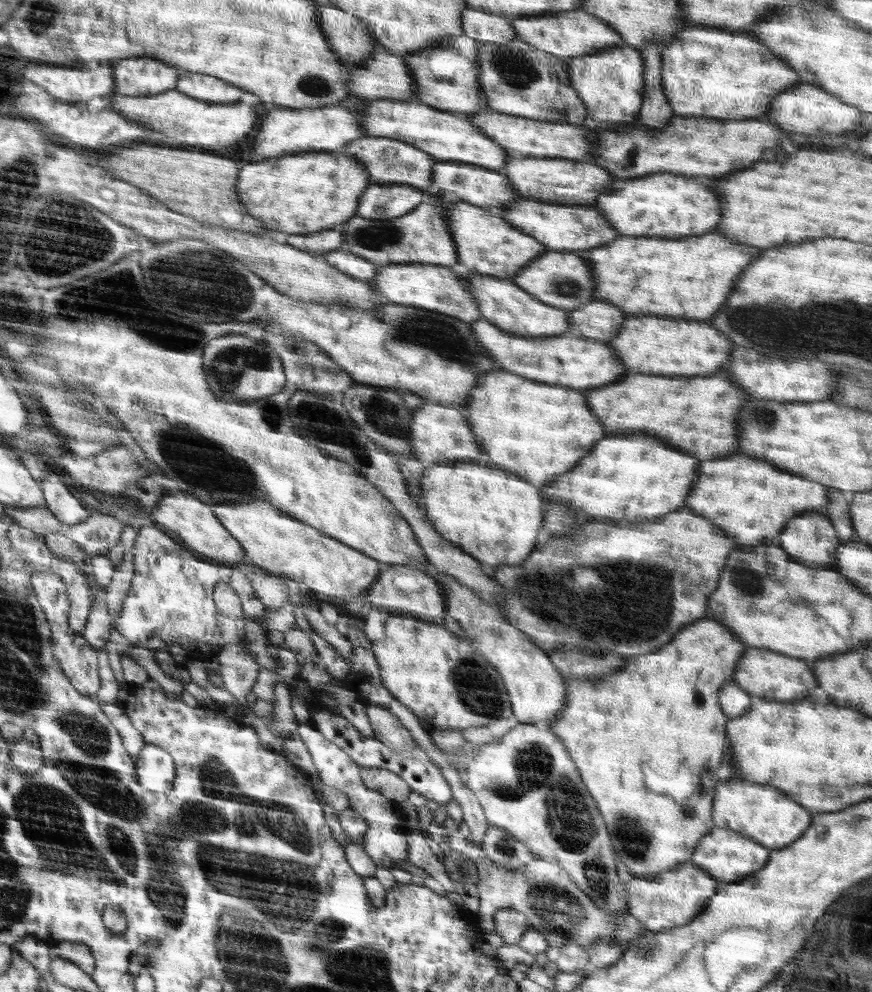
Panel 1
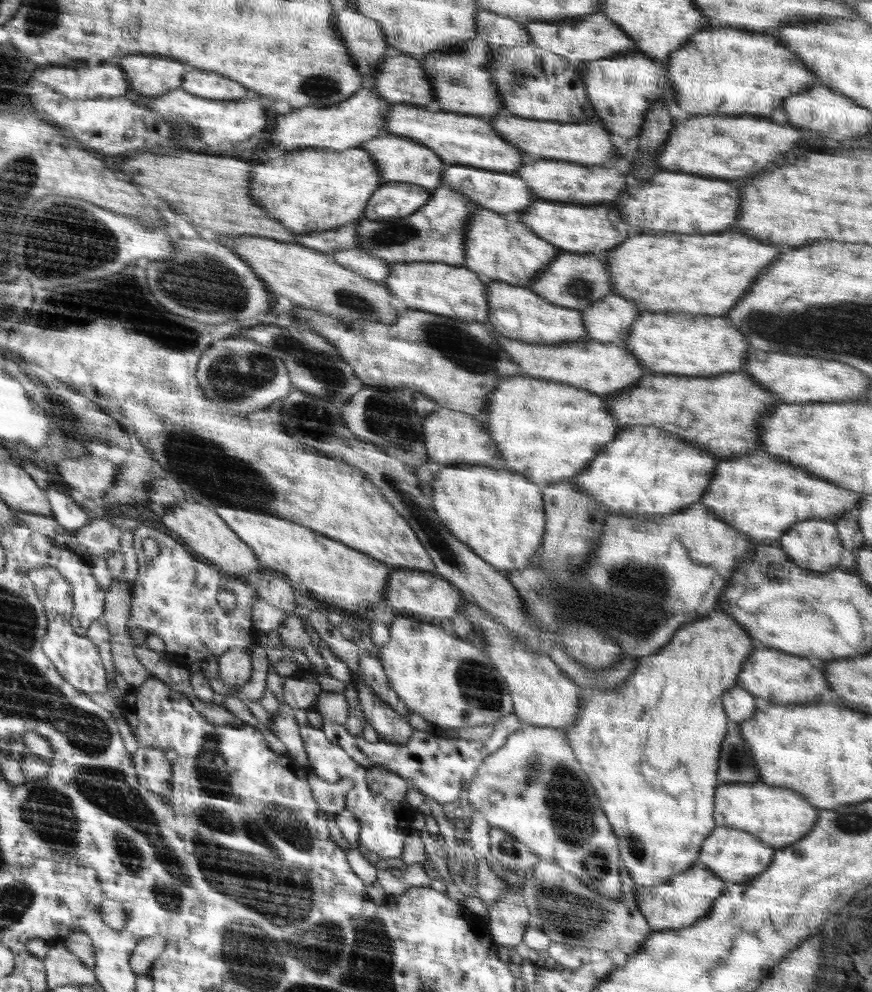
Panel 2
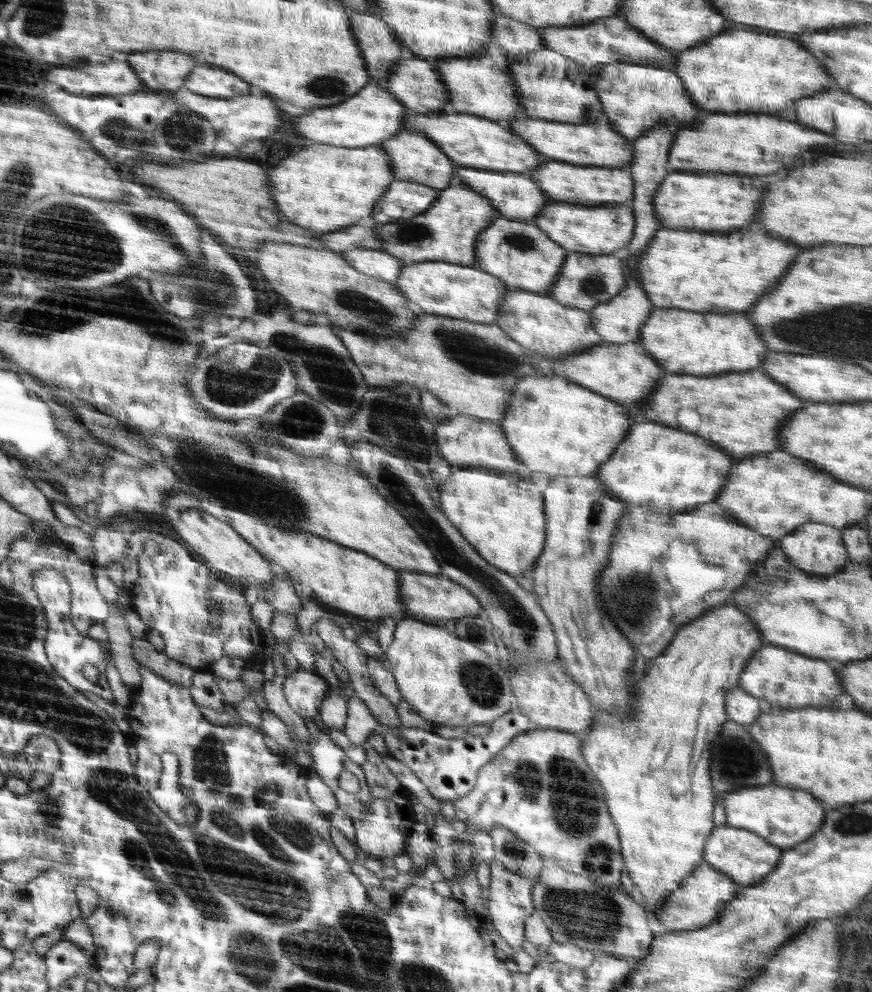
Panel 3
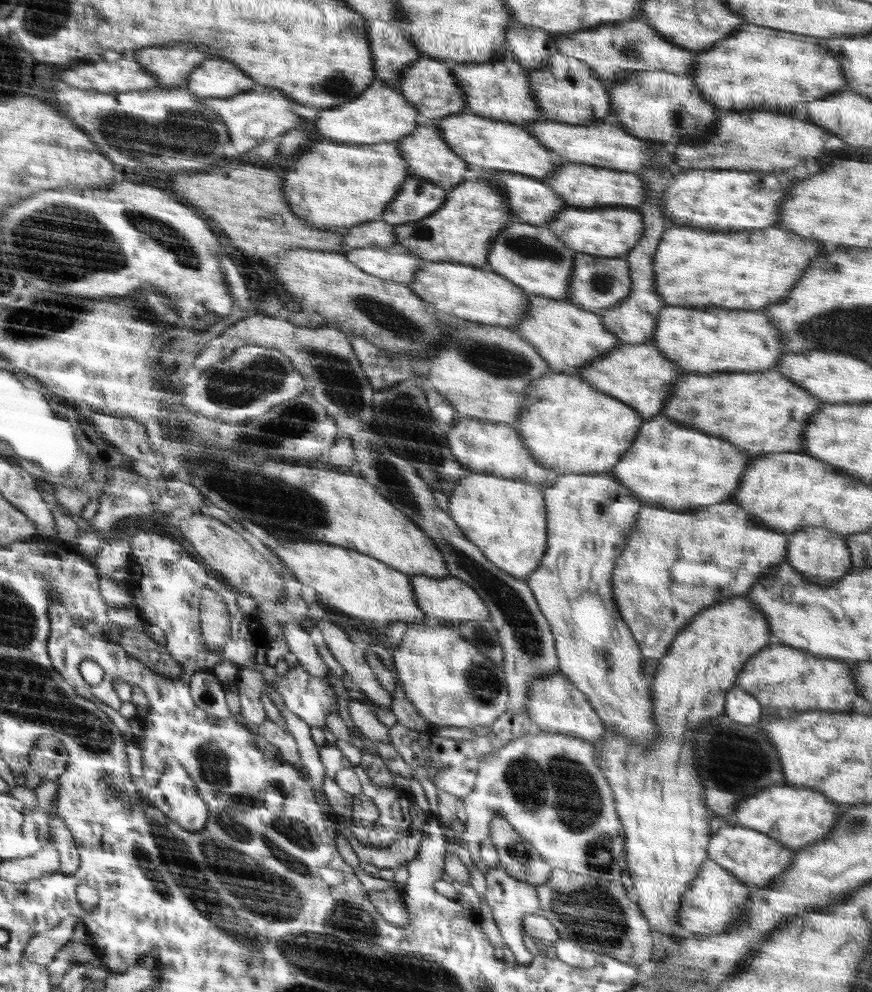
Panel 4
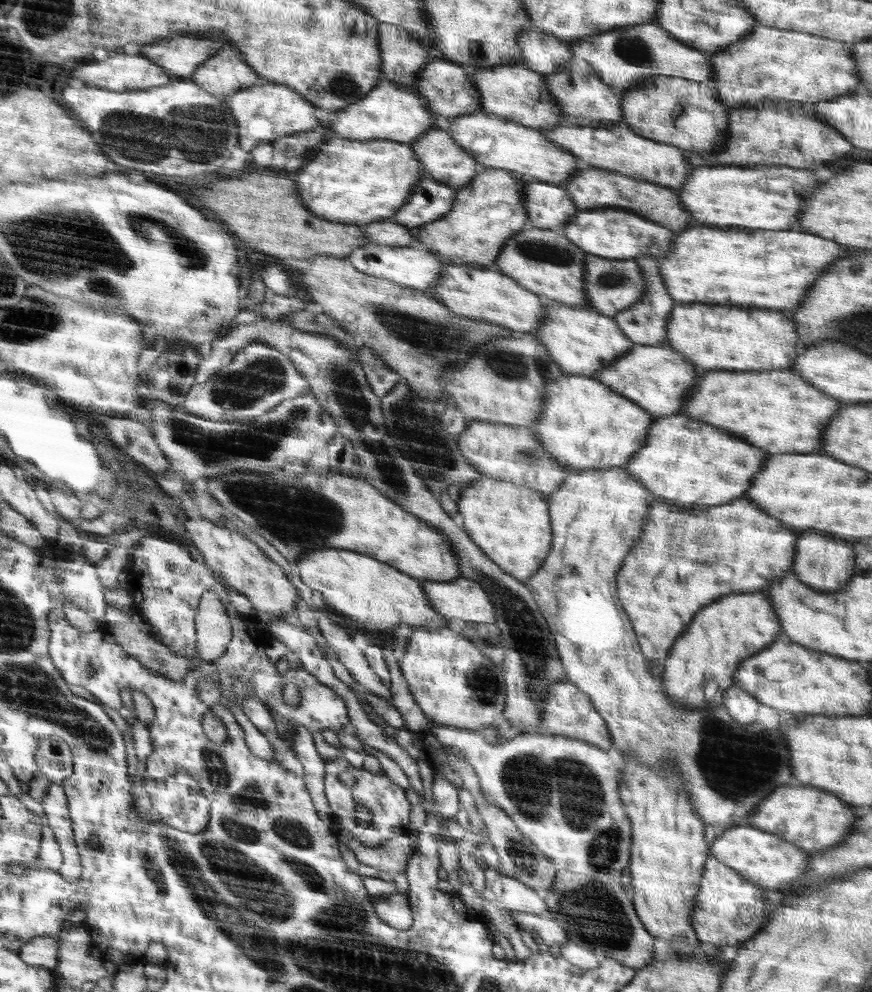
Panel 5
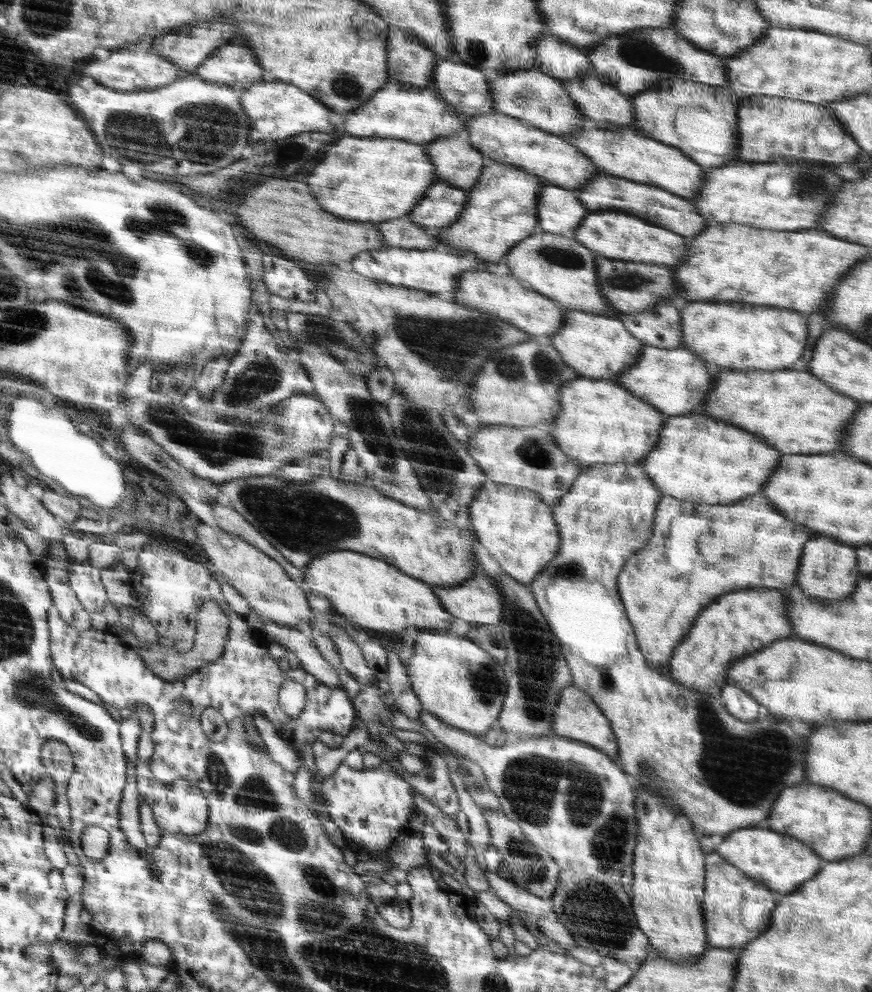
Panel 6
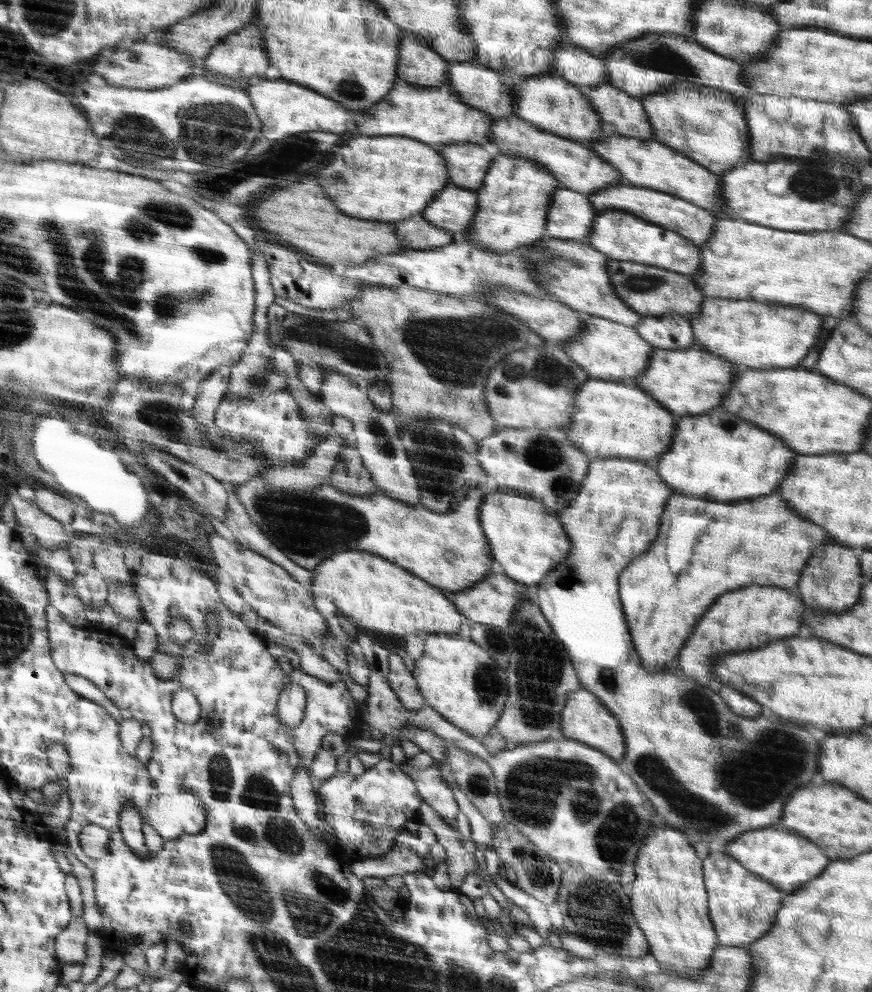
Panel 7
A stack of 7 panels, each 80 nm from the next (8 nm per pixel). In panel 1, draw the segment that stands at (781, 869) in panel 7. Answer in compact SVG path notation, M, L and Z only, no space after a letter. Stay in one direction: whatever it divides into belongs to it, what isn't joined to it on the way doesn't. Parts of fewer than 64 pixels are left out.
M715 827L708 835L704 835L699 842L692 862L722 884L744 881L748 874L754 875L768 863L772 852L771 849L760 845L759 841L726 828Z

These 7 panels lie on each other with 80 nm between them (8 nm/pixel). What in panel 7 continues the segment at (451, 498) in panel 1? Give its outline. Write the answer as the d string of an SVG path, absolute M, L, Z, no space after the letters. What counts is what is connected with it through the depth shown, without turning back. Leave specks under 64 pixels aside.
M492 492L481 510L481 523L491 552L505 574L534 588L564 559L570 558L571 541L557 513L532 496L513 492Z

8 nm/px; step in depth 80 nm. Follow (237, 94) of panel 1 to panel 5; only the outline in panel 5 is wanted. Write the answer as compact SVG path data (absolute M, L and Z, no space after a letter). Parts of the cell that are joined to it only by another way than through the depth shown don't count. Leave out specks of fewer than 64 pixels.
M226 45L211 59L205 60L191 79L211 94L233 95L242 89L262 86L264 81L242 58L238 48Z

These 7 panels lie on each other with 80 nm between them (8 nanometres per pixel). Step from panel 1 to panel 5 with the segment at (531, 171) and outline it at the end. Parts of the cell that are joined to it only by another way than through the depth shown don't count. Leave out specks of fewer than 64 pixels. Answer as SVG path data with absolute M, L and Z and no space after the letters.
M583 166L581 171L566 183L560 184L571 193L572 199L580 210L595 210L602 208L620 208L639 213L648 220L656 221L674 232L687 230L694 226L691 213L679 199L678 193L666 186L657 185L652 181L626 176L616 172L595 167Z

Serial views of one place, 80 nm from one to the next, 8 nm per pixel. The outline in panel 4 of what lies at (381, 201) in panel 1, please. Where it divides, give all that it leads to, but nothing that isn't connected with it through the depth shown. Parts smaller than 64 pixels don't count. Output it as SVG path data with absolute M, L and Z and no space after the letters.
M409 176L380 219L392 225L426 219L446 203L447 191L427 180Z

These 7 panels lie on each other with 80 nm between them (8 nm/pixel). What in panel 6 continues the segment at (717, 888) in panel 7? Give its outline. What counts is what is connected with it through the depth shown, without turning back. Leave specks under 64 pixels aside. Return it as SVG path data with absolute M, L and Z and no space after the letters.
M714 852L706 857L706 894L703 898L703 923L710 947L741 947L766 932L773 910L783 895L744 875L734 864Z

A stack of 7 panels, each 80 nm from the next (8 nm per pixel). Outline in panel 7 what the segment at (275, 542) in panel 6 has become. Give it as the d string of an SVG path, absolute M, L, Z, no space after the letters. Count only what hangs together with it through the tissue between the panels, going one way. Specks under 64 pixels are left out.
M256 477L256 480L241 483L233 492L238 503L244 506L250 521L260 528L266 538L292 562L311 571L329 556L346 550L365 550L402 565L416 576L422 577L428 584L435 585L446 593L466 591L491 574L489 560L494 560L494 553L491 552L490 540L487 540L481 523L481 510L487 498L482 487L468 490L458 510L446 514L433 512L420 504L407 505L394 500L388 494L376 492L369 495L351 495L324 483L311 491L276 490L274 487L270 488L263 478Z

